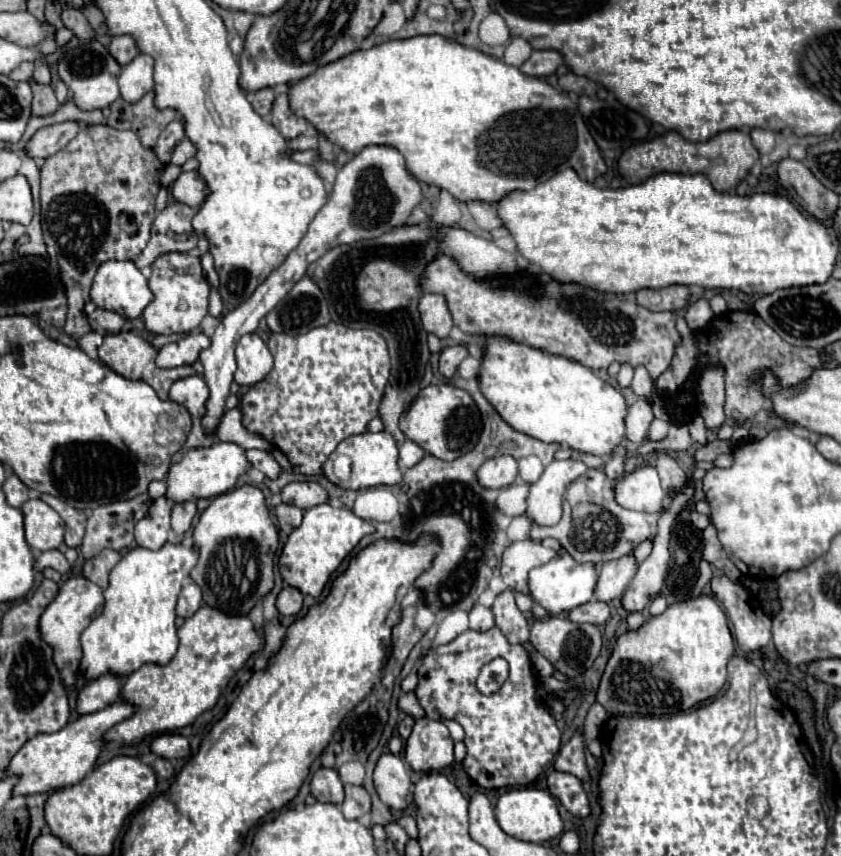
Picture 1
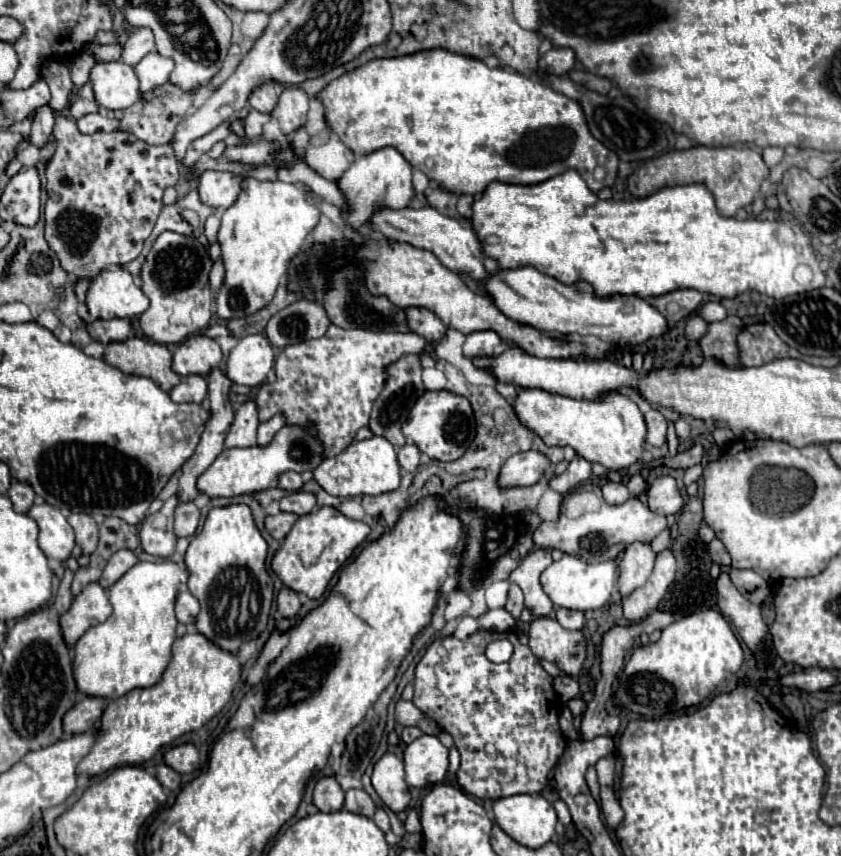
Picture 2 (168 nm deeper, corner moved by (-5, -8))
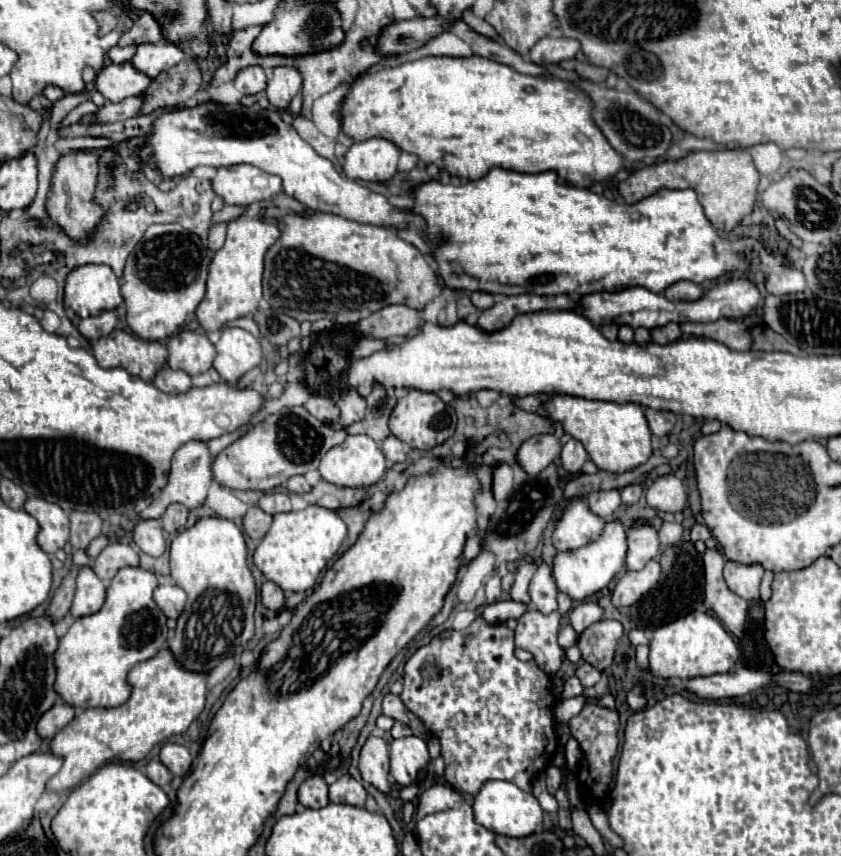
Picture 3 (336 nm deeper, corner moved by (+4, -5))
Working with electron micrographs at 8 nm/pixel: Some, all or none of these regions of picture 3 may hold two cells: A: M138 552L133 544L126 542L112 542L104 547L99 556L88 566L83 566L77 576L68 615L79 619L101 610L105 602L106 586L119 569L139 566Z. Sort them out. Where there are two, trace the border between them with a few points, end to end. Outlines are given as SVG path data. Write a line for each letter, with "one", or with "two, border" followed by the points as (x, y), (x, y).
A: two, border (89, 564), (90, 569), (106, 585)

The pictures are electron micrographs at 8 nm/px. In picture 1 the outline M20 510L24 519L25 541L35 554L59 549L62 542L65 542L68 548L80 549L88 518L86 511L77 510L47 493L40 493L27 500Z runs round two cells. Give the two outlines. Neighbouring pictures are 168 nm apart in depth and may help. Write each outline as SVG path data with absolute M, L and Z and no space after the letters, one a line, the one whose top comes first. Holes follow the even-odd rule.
M40 493L38 495L41 500L49 504L63 519L65 524L65 544L69 546L68 548L79 550L86 530L88 513L69 506L66 502L51 496L51 494Z
M39 495L27 500L20 509L24 519L24 533L27 545L35 554L59 549L64 542L63 519Z

